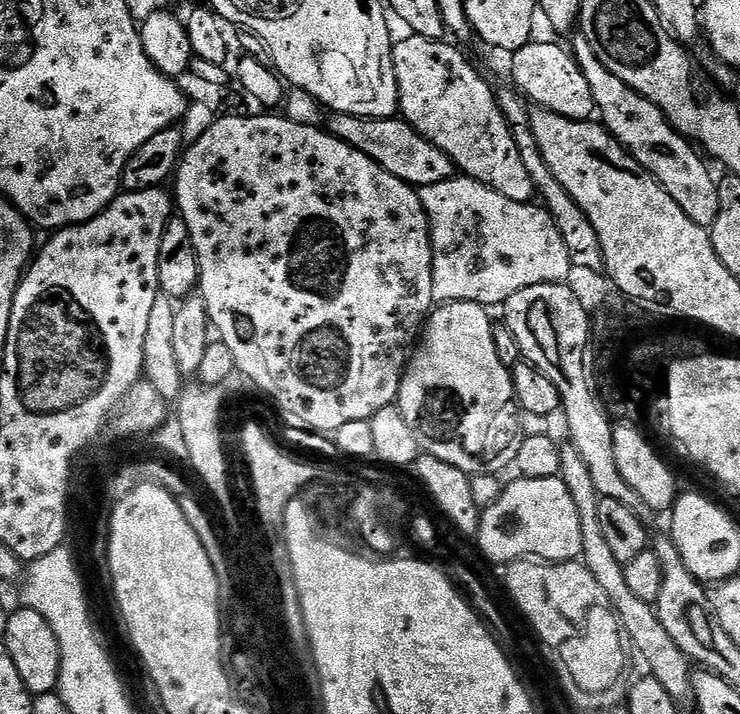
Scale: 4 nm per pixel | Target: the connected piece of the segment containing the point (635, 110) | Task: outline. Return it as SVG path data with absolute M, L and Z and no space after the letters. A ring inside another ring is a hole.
M583 34L573 35L572 38L571 51L584 72L590 94L594 94L596 110L604 127L664 187L666 194L682 206L684 213L699 228L711 229L718 218L720 190L717 177L712 177L711 170L704 165L705 157L668 123L667 116L658 105L642 98L633 88L626 86L622 78L610 74L610 70L600 64Z

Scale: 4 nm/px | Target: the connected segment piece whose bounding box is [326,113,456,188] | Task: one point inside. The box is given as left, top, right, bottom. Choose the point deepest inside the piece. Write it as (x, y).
(392, 144)

